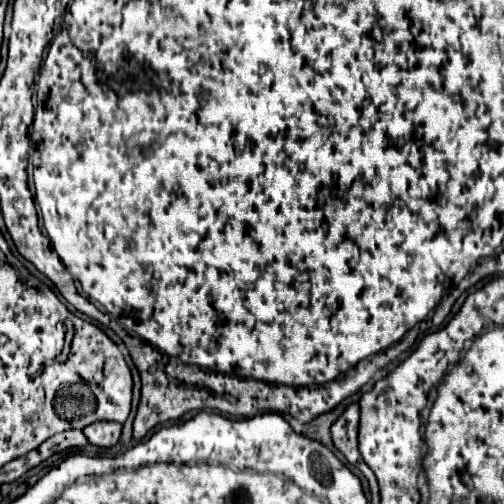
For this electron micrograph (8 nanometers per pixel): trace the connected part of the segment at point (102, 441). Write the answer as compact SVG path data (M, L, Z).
M94 421L92 425L84 427L84 435L92 445L98 447L112 447L118 443L122 433L122 425L114 421Z

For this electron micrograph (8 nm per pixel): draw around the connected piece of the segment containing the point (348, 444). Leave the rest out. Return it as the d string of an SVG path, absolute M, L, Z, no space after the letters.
M352 403L346 407L344 415L334 421L334 425L330 427L332 433L332 441L334 447L346 457L346 461L350 465L358 465L358 469L362 471L362 475L368 479L370 489L376 493L378 485L376 485L376 477L374 473L368 469L368 465L362 461L360 453L358 453L358 445L356 445L356 433L358 433L358 403Z

